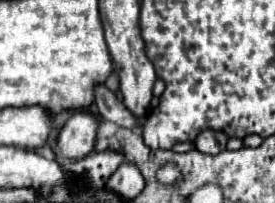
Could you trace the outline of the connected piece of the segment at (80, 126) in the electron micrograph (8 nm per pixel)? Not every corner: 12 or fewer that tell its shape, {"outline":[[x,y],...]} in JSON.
{"outline":[[76,111],[58,133],[56,157],[86,157],[98,123]]}

